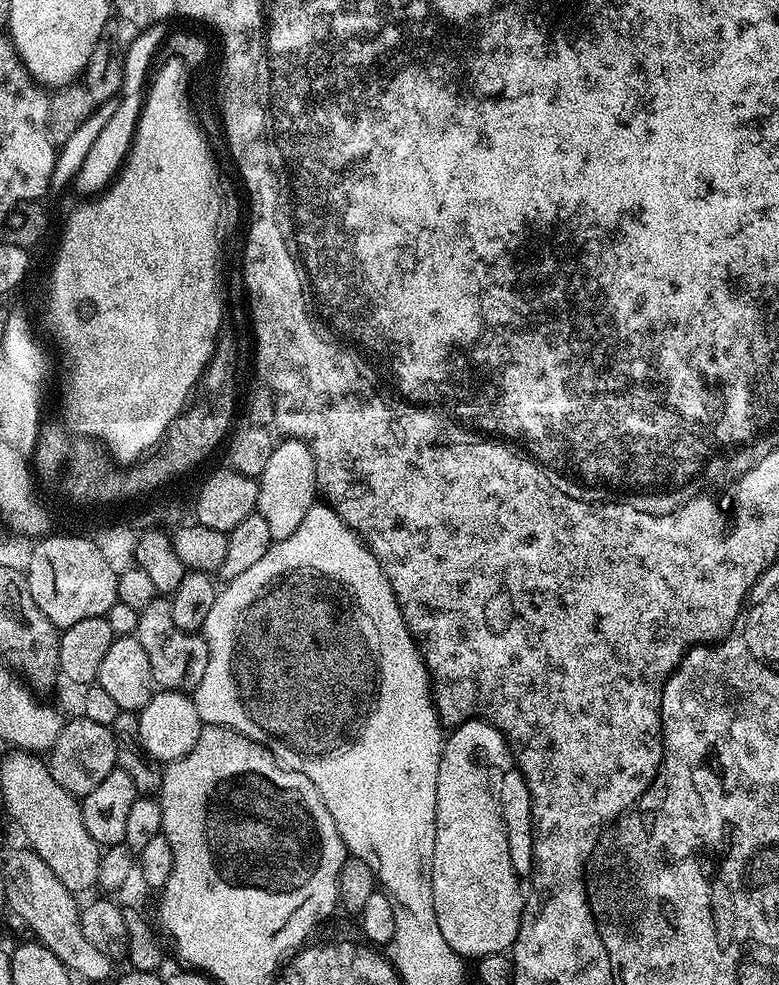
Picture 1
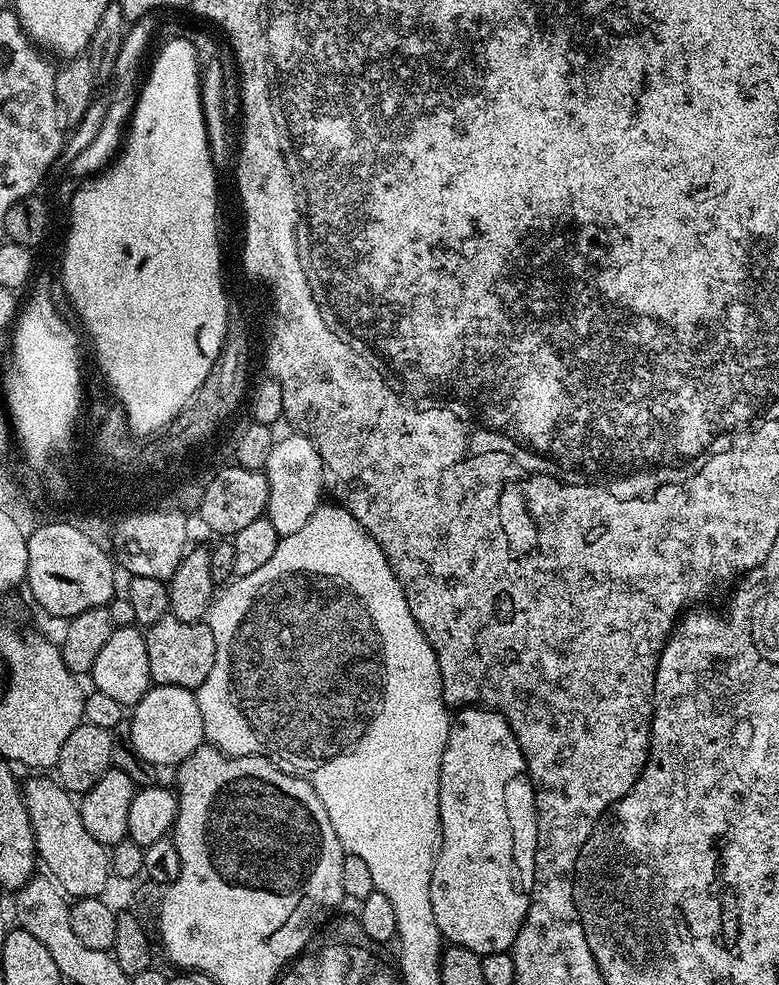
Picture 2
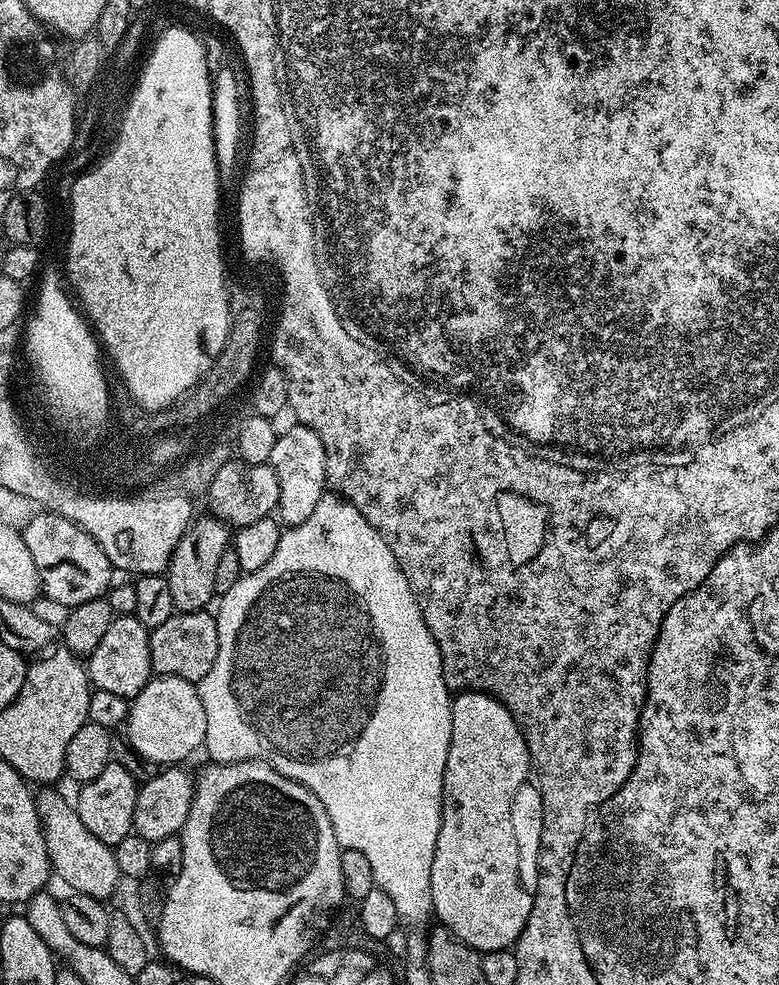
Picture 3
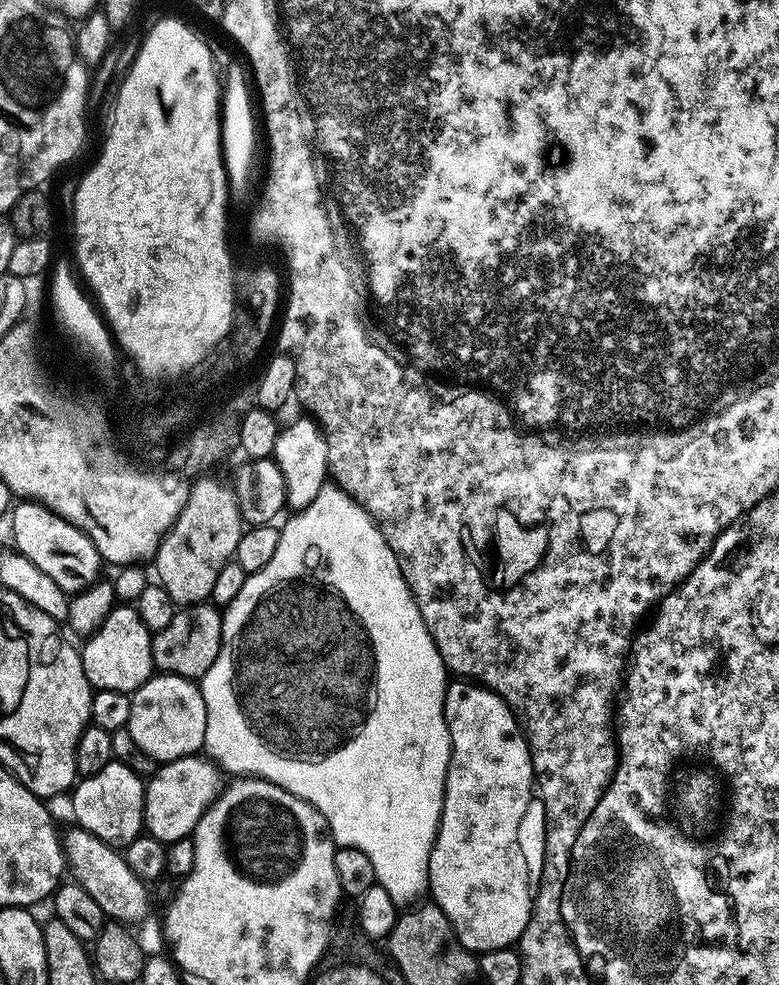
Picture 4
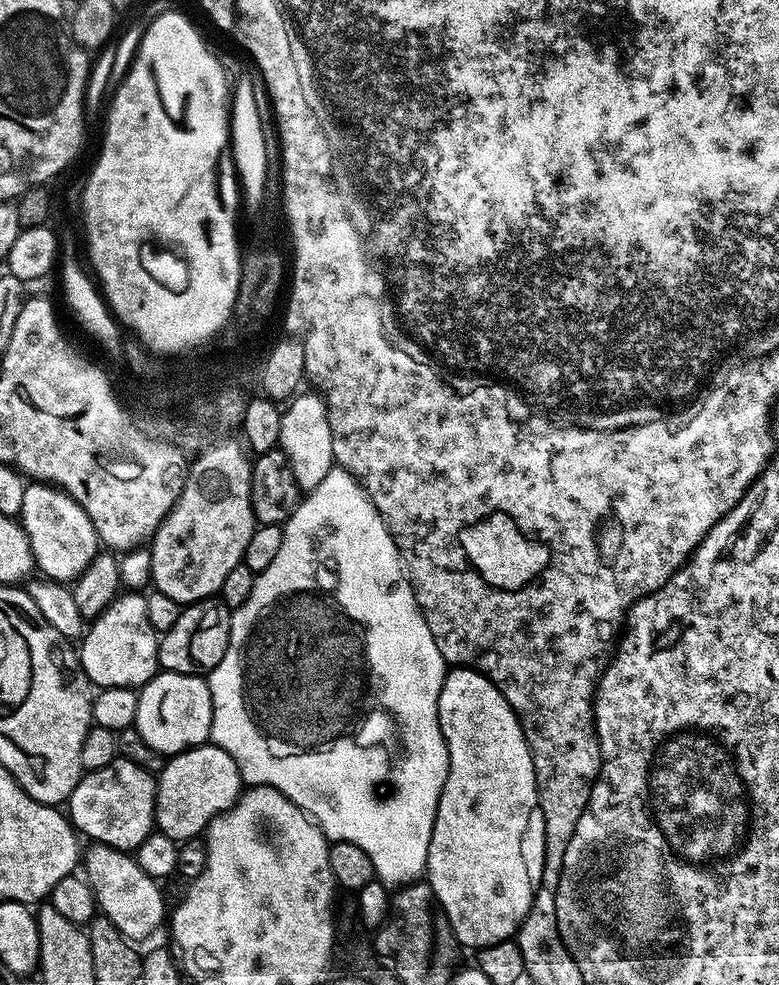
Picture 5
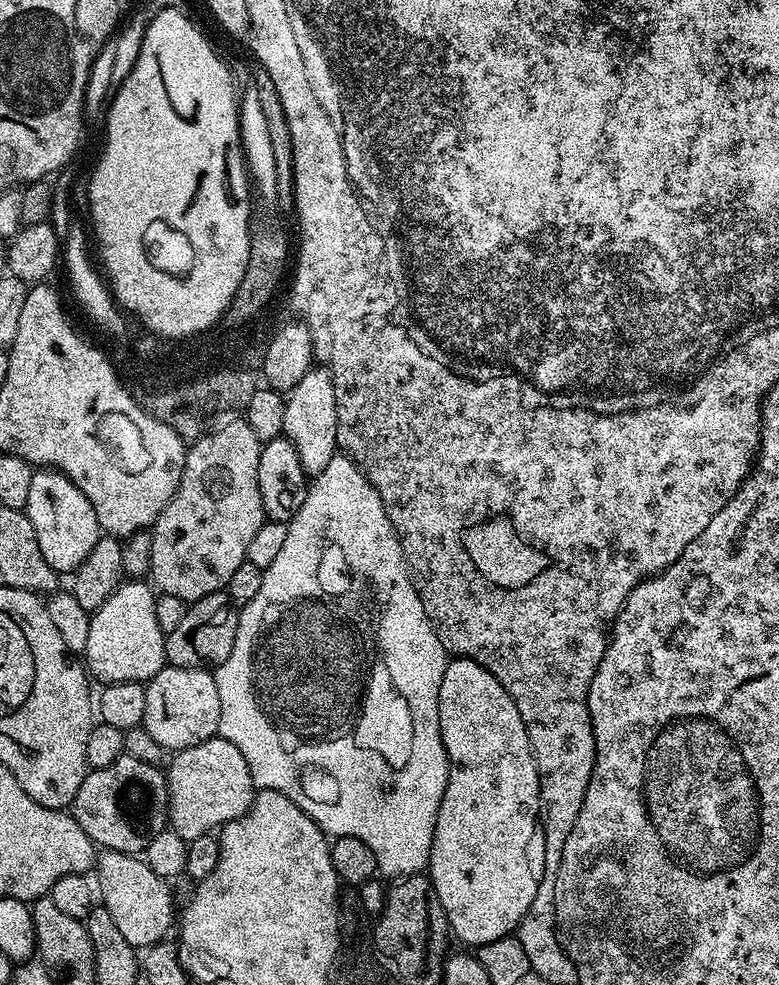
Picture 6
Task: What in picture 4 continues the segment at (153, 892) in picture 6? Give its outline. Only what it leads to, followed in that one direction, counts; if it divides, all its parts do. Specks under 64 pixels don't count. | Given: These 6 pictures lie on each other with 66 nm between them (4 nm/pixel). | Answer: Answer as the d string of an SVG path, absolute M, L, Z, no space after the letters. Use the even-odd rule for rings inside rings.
M72 826L68 833L62 836L62 851L67 871L72 872L71 879L102 906L105 917L116 922L140 920L148 912L148 892L145 881L137 878L134 870L126 866L123 855L111 844L94 838L86 829Z

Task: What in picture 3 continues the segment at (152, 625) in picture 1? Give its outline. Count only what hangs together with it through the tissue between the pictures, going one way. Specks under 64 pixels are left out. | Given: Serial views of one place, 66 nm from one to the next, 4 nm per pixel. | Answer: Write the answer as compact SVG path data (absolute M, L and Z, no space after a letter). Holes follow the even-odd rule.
M211 611L177 612L166 618L162 626L151 629L150 662L156 676L173 676L186 682L199 685L210 670L214 670L214 658L218 658L218 626L216 617Z

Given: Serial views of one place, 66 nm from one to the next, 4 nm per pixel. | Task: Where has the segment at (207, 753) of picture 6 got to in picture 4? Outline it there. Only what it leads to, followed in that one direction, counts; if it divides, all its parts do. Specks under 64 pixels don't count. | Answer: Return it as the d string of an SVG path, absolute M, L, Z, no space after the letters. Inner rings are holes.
M203 755L183 756L177 760L170 760L161 763L151 776L147 777L144 785L144 832L153 836L158 842L165 846L187 840L191 837L192 831L198 826L202 814L213 803L216 796L222 790L220 784L221 769L217 768L211 760Z

